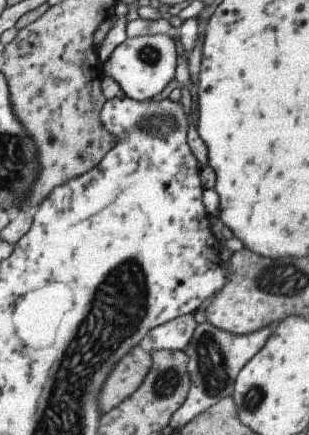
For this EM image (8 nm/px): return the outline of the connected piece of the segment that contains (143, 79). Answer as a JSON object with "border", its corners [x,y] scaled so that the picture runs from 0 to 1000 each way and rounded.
{"border":[[[540,78],[502,83],[411,85],[379,103],[327,145],[330,175],[353,175],[385,195],[385,207],[401,221],[463,234],[495,221],[521,218],[566,193],[560,166],[573,147],[573,124],[566,122],[566,97]]]}

